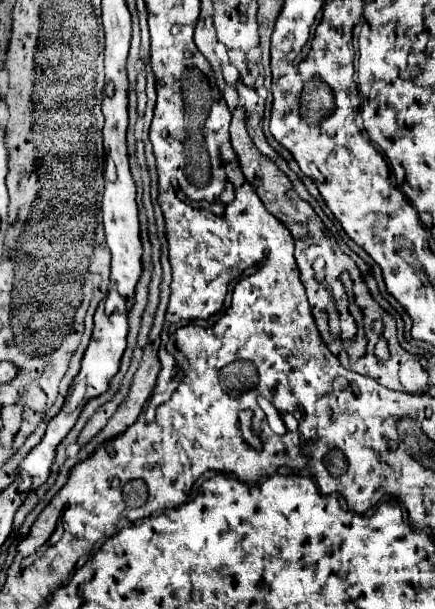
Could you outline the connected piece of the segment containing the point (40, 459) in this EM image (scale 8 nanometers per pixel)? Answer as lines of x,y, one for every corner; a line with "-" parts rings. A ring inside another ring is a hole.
47,427
47,433
45,433
43,441
25,457
25,461
23,461
23,471
27,471
27,475
29,475
31,481
33,481
31,489
41,487
41,485
49,479
57,445
63,441
63,437
65,437
69,431
71,431
71,429
49,429
49,427

